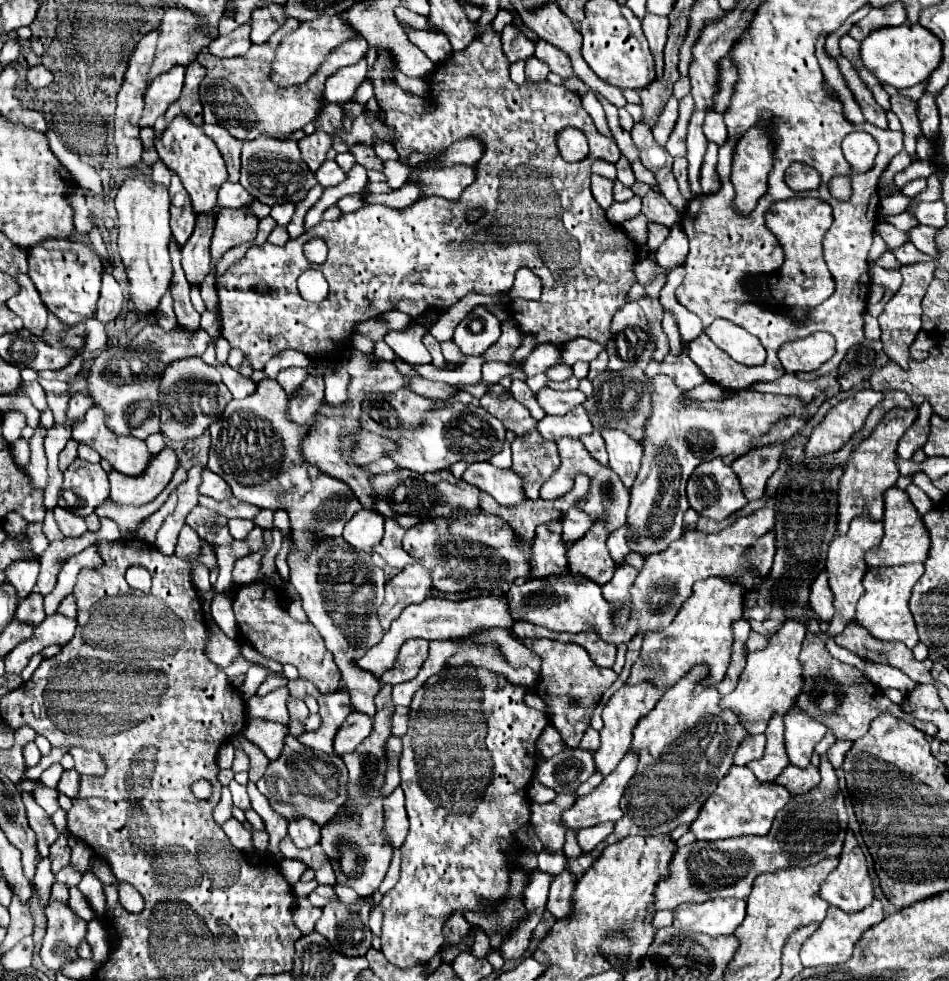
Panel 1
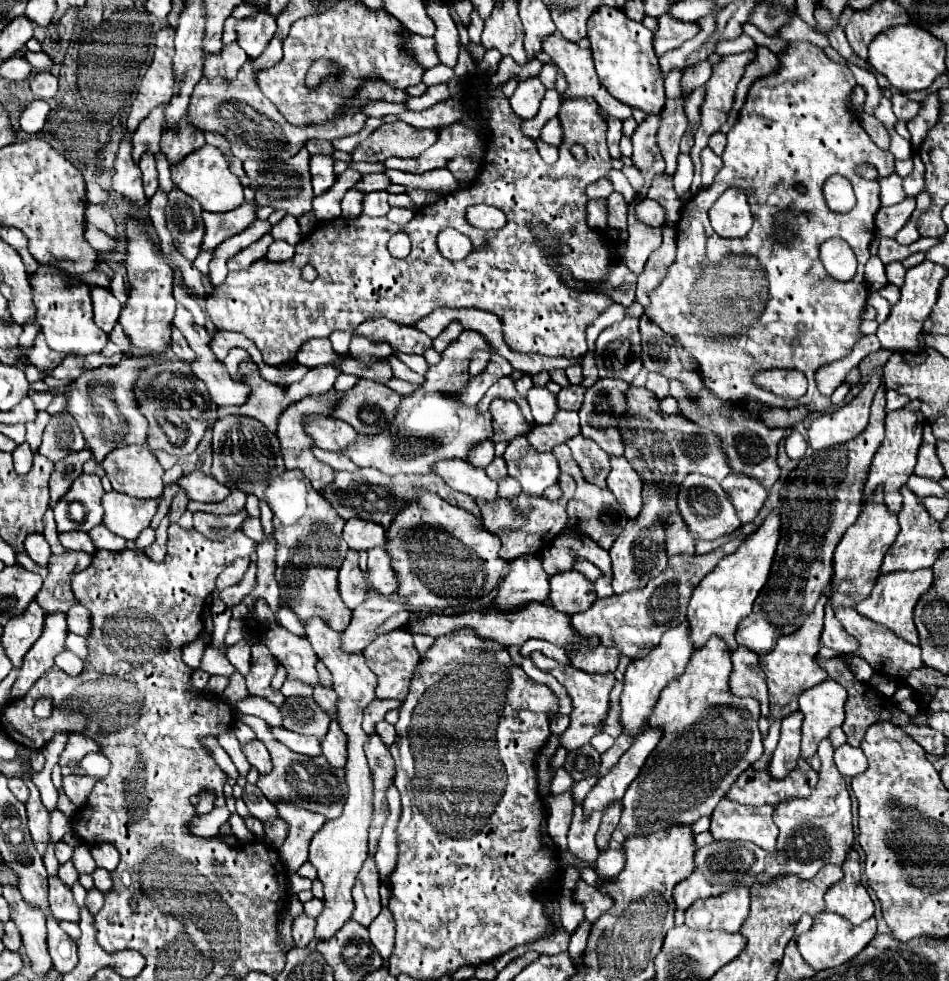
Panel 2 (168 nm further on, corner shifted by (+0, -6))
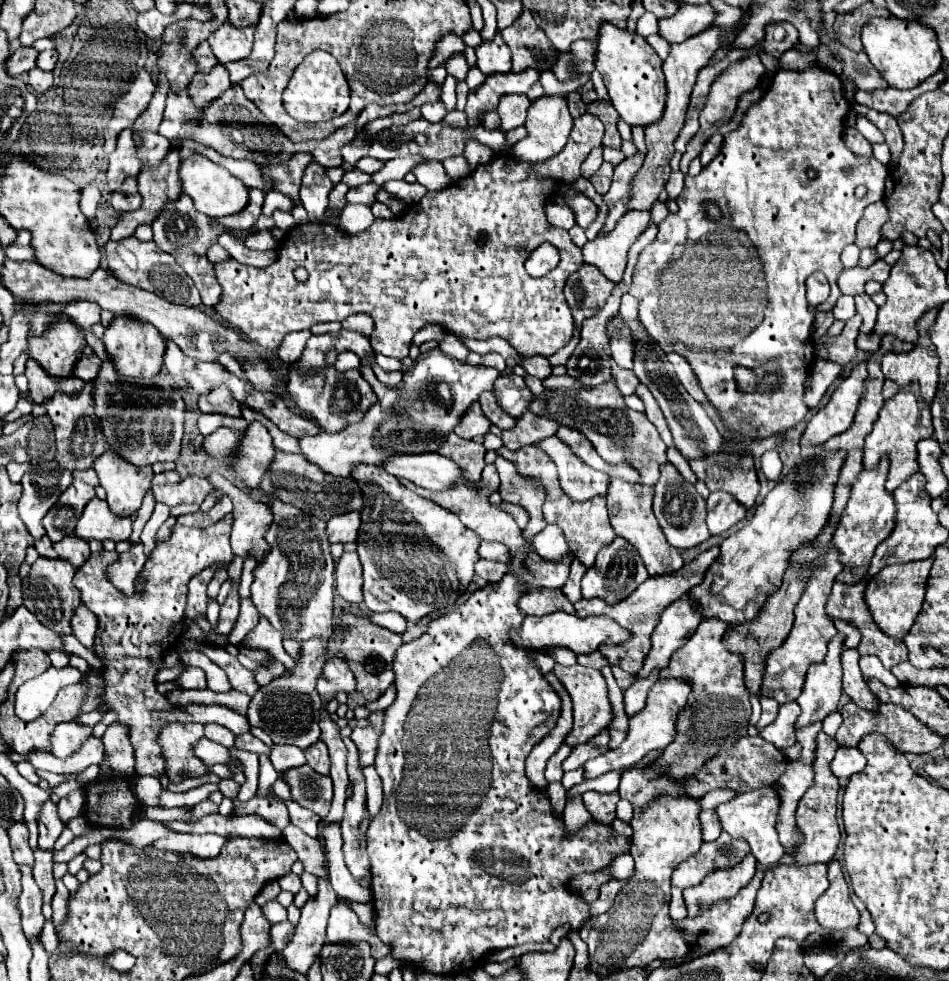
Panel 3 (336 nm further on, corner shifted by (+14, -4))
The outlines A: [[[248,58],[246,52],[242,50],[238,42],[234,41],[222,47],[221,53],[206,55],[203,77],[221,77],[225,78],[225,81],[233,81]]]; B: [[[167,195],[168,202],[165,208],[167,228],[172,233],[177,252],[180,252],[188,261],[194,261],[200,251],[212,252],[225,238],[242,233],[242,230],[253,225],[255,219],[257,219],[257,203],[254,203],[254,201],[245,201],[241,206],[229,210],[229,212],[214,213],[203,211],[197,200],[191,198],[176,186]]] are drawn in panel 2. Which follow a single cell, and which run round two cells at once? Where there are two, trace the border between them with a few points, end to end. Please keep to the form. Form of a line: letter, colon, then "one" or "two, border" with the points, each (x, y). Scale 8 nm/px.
A: one
B: two, border (203, 211), (200, 214), (203, 224), (201, 250)

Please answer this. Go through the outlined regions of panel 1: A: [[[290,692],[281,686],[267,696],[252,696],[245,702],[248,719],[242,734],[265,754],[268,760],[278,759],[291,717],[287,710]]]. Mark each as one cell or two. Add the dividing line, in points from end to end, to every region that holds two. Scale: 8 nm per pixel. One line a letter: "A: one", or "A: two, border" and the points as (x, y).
A: two, border (248, 717), (276, 722), (287, 728)

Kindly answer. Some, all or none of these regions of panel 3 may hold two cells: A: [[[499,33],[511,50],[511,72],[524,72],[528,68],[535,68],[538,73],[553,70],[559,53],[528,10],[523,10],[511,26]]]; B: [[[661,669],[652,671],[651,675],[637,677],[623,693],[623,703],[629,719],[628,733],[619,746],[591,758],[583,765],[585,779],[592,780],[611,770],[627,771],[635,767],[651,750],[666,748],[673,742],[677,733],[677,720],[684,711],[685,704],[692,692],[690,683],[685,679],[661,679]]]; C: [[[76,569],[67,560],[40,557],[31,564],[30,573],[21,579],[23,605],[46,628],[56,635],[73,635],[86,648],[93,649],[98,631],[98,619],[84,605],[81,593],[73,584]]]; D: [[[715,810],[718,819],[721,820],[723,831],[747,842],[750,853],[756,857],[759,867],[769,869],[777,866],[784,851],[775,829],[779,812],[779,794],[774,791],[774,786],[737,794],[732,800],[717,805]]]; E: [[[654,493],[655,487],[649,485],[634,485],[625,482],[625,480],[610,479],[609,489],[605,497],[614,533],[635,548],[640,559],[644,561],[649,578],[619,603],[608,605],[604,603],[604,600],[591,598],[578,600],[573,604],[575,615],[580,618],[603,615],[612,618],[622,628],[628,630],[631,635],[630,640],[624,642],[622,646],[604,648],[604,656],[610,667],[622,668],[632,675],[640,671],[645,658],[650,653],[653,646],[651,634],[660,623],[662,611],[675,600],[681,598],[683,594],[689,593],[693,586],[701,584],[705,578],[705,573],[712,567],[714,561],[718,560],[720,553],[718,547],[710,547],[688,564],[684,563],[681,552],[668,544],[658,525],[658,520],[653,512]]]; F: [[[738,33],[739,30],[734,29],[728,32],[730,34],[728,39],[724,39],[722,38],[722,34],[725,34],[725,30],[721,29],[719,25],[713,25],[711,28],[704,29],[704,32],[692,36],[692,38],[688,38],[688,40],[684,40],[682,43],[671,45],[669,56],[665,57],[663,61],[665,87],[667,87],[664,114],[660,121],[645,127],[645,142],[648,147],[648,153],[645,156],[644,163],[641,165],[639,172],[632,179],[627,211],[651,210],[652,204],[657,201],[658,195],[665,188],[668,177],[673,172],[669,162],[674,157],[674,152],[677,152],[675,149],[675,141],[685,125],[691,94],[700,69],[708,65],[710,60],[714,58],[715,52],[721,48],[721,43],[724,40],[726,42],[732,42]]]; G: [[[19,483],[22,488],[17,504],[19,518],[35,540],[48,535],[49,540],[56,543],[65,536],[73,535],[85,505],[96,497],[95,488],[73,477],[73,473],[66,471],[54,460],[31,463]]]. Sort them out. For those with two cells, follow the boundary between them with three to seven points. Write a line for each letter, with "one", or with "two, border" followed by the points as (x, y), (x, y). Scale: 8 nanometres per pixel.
A: one
B: two, border (660, 678), (649, 688), (645, 704), (631, 717)
C: two, border (81, 605), (72, 613), (70, 618), (73, 634)
D: one
E: two, border (684, 563), (671, 573), (649, 577)
F: one
G: two, border (74, 477), (41, 520), (46, 534)

